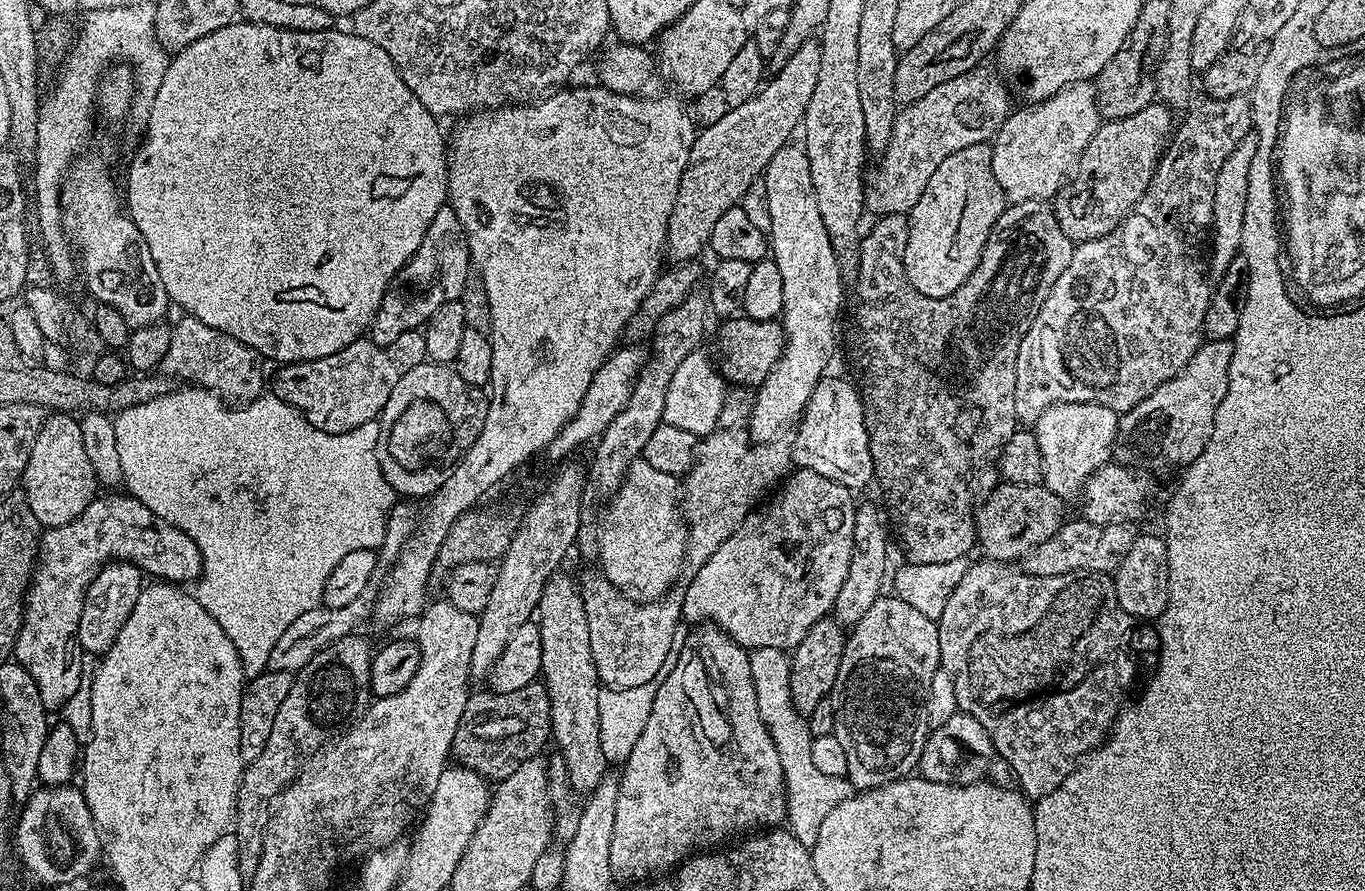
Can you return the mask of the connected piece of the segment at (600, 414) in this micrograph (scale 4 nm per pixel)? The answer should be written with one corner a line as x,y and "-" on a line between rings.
625,346
615,349
602,362
600,369
594,374
586,394
582,398
580,408
566,422
566,426
549,442
546,449
546,456
555,462
563,461
576,446
580,446
589,440
595,441
603,436
606,426
614,420
621,412
626,402
629,401
632,393
633,383
636,381
637,374
643,364
646,354
636,346

